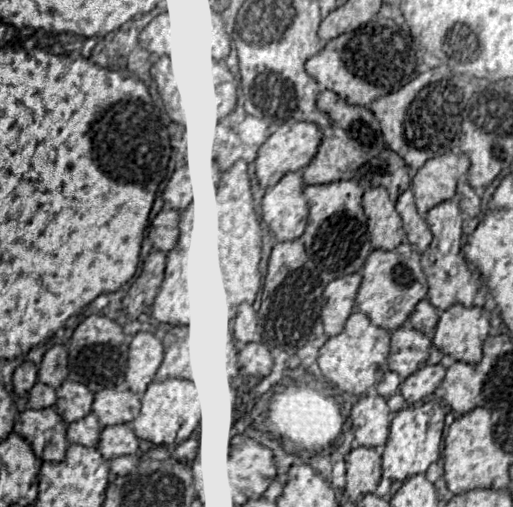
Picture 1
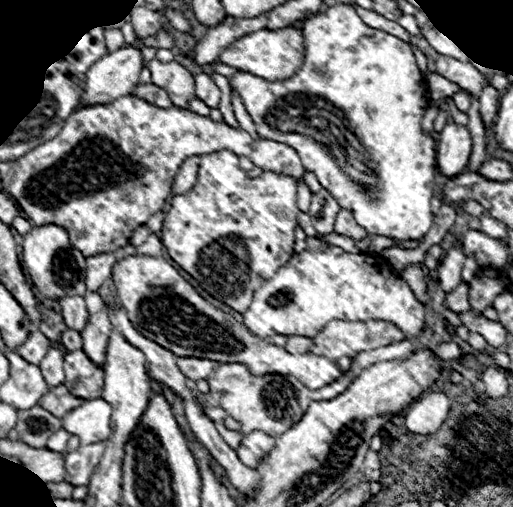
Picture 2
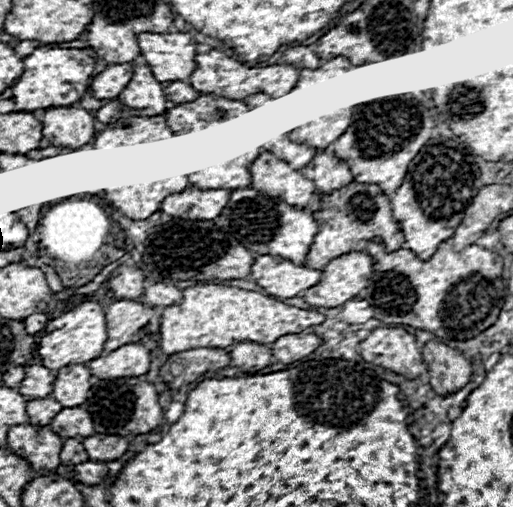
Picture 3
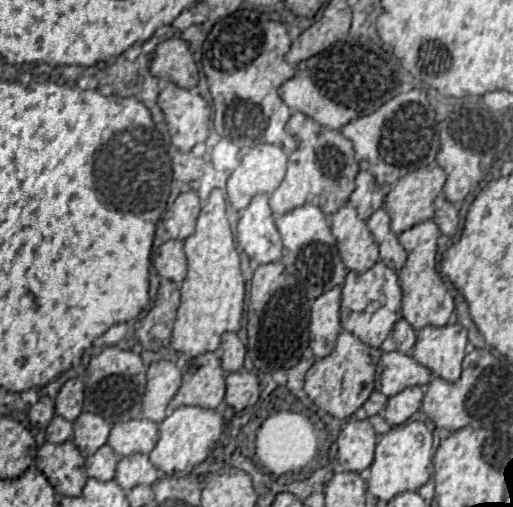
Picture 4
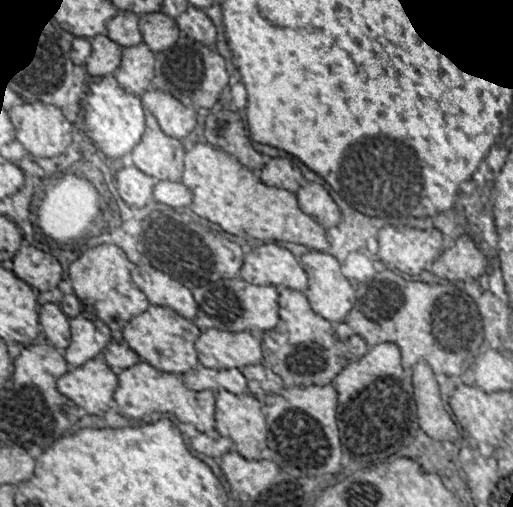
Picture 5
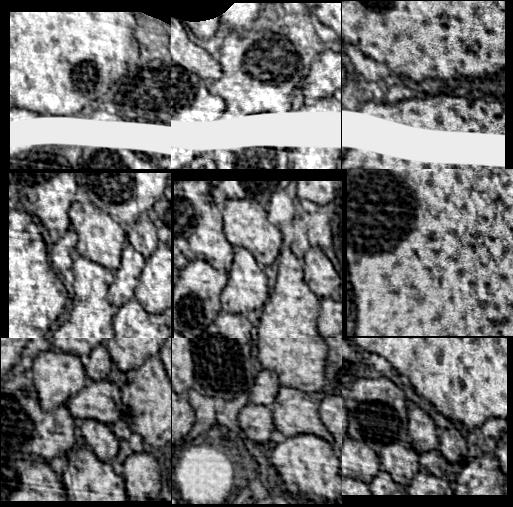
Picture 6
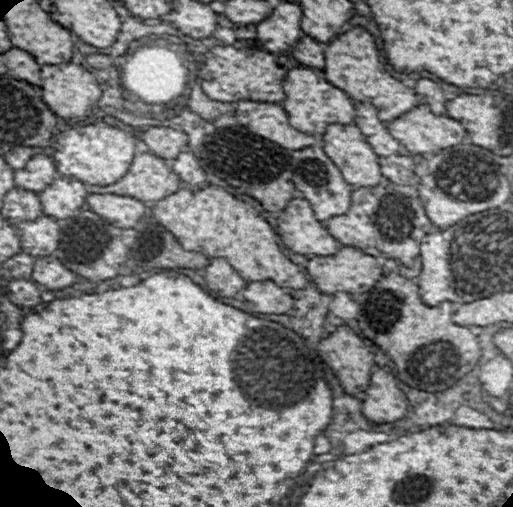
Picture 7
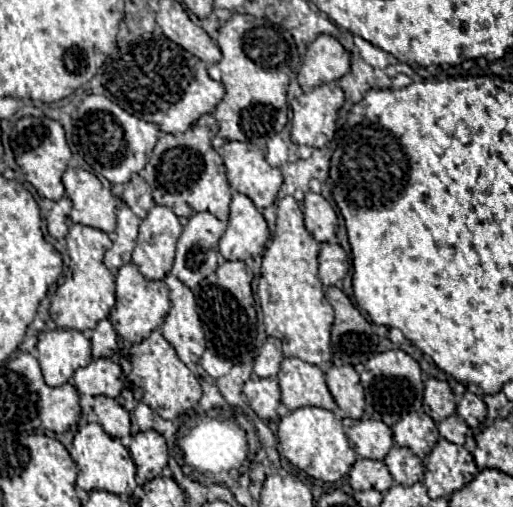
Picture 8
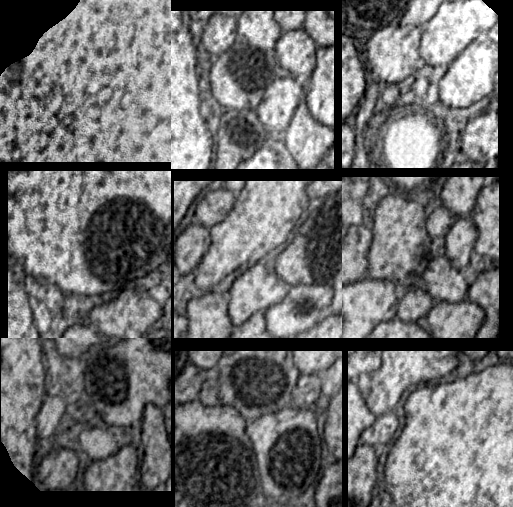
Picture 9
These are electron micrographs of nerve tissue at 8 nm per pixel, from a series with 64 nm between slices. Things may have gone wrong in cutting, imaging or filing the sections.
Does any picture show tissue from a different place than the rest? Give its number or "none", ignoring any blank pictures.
2

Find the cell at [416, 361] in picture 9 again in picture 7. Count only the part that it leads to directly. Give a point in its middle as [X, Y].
[352, 65]

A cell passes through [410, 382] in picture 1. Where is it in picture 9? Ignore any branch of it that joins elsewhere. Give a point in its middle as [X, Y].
[461, 236]

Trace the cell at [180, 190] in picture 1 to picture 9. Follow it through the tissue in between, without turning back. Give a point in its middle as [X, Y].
[192, 243]

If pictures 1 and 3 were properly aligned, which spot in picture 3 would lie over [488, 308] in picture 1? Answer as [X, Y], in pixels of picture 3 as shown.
[197, 38]

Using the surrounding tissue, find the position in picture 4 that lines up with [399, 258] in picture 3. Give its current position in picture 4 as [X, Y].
[277, 116]

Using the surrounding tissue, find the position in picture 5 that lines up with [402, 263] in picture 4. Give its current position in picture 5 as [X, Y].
[187, 384]

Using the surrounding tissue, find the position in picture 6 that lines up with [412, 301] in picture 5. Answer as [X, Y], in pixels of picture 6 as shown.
[274, 104]

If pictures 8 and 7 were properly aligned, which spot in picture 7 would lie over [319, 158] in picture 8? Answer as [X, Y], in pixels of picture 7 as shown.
[315, 333]

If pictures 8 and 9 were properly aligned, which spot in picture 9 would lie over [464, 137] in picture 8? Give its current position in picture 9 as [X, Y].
[34, 194]

